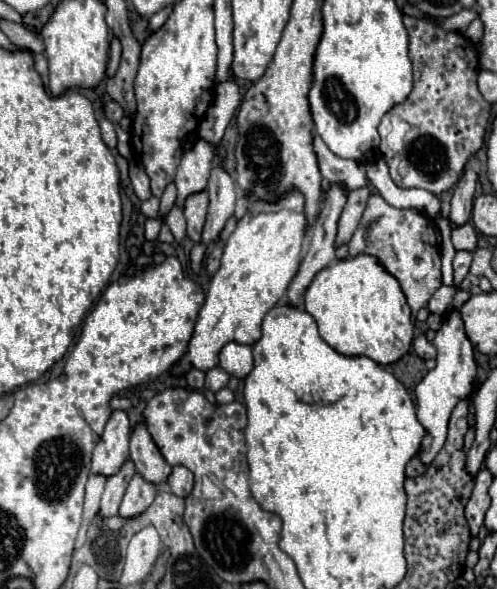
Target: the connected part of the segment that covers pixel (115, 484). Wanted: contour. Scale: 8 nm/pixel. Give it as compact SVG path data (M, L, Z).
M127 460L121 470L107 478L107 484L105 484L105 492L101 496L101 510L99 510L99 516L115 516L117 510L119 510L119 504L121 504L121 498L125 494L125 488L129 484L129 480L135 476L135 466L131 460Z

